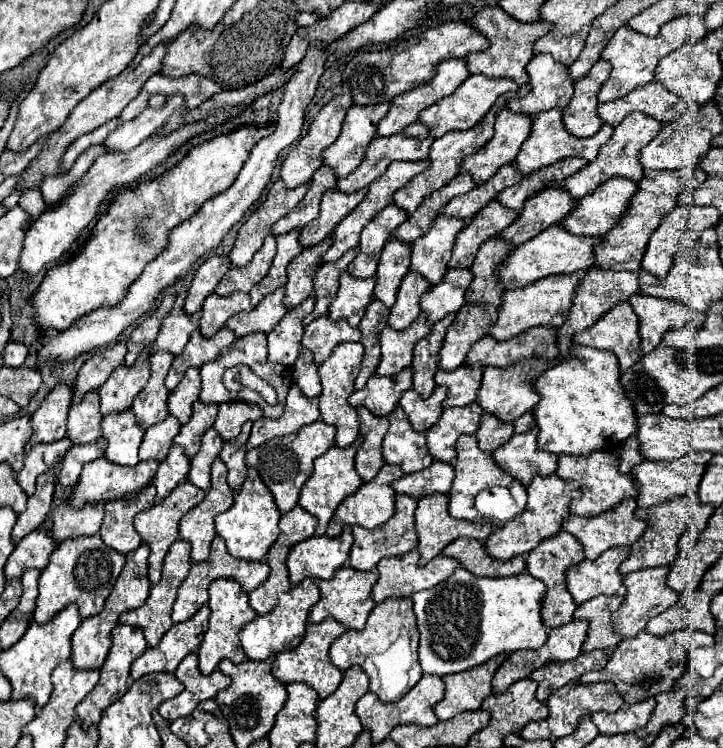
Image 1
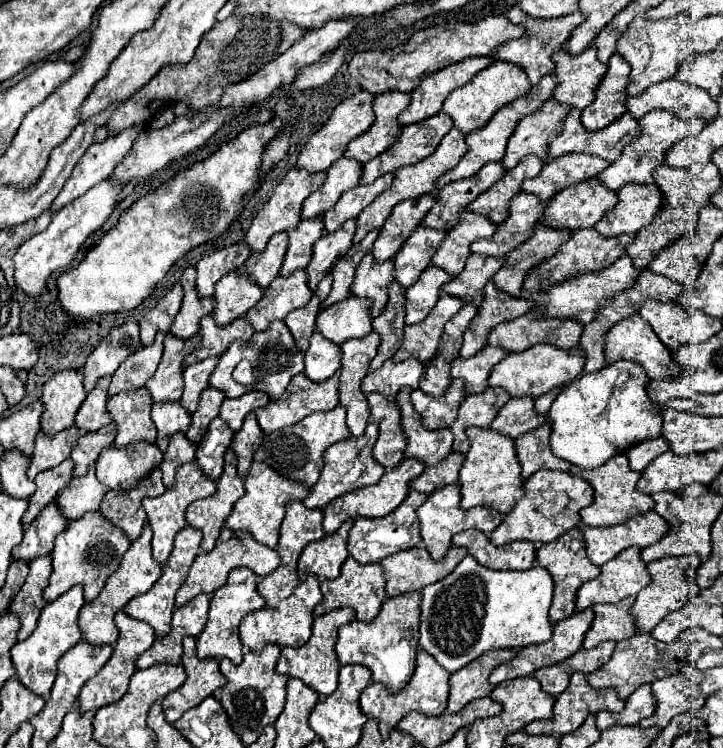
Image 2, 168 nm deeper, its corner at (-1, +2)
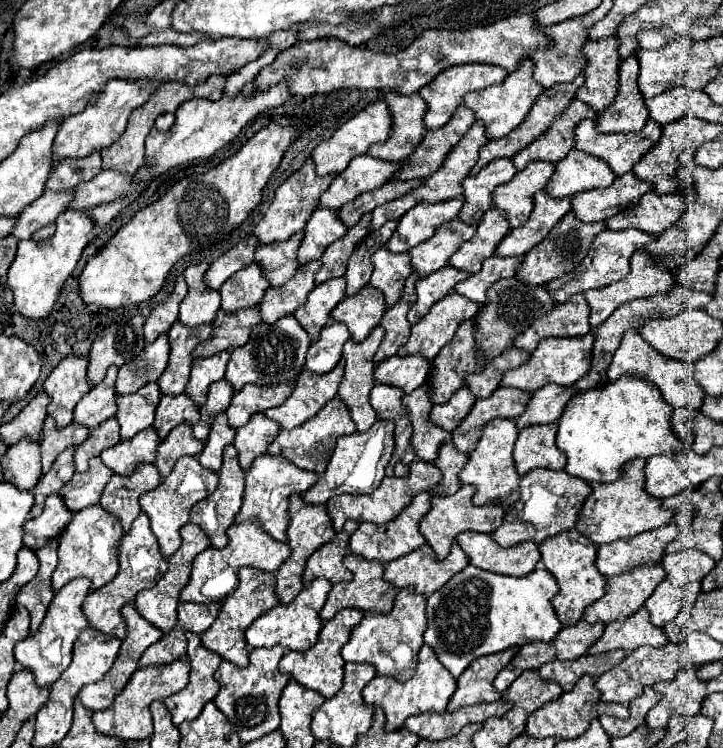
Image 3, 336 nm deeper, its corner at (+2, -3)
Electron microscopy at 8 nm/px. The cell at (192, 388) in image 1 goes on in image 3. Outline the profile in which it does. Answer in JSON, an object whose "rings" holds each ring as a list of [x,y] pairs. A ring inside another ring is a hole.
{"rings":[[[221,351],[213,357],[197,357],[193,361],[191,379],[187,383],[185,393],[193,401],[197,401],[197,405],[203,405],[207,401],[207,387],[225,375],[225,367],[227,367],[229,357],[231,357],[231,351]]]}

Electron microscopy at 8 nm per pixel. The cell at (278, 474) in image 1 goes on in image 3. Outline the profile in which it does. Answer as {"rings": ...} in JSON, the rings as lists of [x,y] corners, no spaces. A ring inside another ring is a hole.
{"rings":[[[335,397],[331,399],[315,417],[311,417],[309,421],[305,421],[303,425],[299,427],[293,427],[293,429],[283,429],[279,433],[279,437],[269,445],[267,453],[271,455],[279,455],[279,457],[285,457],[287,461],[295,463],[297,467],[301,469],[307,469],[307,471],[315,471],[315,473],[325,473],[327,469],[327,463],[331,459],[331,453],[335,449],[335,441],[341,437],[341,435],[349,435],[349,433],[355,433],[357,427],[349,415],[349,409],[347,405]]]}

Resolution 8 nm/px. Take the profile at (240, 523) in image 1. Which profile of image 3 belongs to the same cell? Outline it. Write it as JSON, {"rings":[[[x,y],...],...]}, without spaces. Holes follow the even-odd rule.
{"rings":[[[263,453],[257,457],[247,471],[247,483],[245,483],[245,493],[243,493],[243,507],[239,515],[235,517],[235,523],[247,521],[251,517],[259,517],[261,525],[269,531],[271,537],[279,541],[287,541],[287,525],[289,525],[289,497],[293,493],[303,493],[307,491],[315,481],[319,479],[317,473],[297,469],[297,465],[285,461],[283,457],[277,455],[267,455]]]}

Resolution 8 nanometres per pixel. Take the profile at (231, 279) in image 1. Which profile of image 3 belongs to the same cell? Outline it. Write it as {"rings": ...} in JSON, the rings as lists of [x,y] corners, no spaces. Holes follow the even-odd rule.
{"rings":[[[303,231],[295,233],[287,241],[275,241],[269,245],[259,245],[255,251],[255,261],[259,263],[263,275],[269,279],[271,287],[281,287],[299,269],[297,249],[303,241]]]}

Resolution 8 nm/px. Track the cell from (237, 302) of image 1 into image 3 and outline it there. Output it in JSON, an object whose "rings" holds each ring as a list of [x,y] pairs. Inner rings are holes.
{"rings":[[[251,263],[221,285],[221,309],[225,313],[235,313],[239,309],[253,307],[263,299],[265,289],[269,289],[269,281],[263,277],[261,267]]]}

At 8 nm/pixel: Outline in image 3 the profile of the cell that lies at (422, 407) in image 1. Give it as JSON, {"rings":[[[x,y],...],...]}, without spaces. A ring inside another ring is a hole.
{"rings":[[[461,387],[461,391],[457,391],[451,397],[451,401],[433,407],[433,411],[431,411],[433,423],[443,427],[445,431],[455,431],[455,427],[461,425],[461,421],[467,417],[467,413],[471,411],[475,401],[477,401],[475,395],[467,387]]]}

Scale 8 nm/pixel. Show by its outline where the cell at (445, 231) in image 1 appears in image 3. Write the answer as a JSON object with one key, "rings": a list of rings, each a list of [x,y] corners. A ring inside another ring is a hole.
{"rings":[[[489,209],[481,223],[477,225],[477,233],[473,239],[469,239],[449,261],[451,267],[465,269],[471,273],[477,273],[481,269],[483,259],[491,257],[499,245],[499,241],[511,231],[509,221],[505,217],[505,211]]]}

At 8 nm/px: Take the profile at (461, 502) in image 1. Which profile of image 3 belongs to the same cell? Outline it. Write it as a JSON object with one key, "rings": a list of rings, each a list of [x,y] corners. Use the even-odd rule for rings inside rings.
{"rings":[[[493,419],[485,429],[477,443],[477,449],[469,455],[467,465],[459,473],[461,483],[471,483],[477,487],[477,493],[473,501],[477,505],[485,505],[485,501],[491,501],[495,497],[509,499],[509,503],[519,501],[519,473],[515,469],[513,461],[513,445],[517,439],[517,425],[515,419]]]}

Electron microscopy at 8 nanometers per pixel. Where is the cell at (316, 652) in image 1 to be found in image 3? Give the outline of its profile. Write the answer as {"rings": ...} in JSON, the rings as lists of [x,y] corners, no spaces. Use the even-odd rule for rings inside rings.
{"rings":[[[343,609],[343,611],[339,611],[335,615],[335,619],[327,621],[323,625],[319,641],[311,649],[303,651],[303,653],[297,653],[297,651],[287,651],[285,653],[285,657],[279,663],[281,673],[293,675],[293,679],[297,683],[305,685],[307,689],[313,689],[313,691],[321,693],[327,699],[333,697],[343,685],[343,665],[345,665],[345,661],[341,659],[341,647],[349,641],[351,631],[361,623],[361,619],[363,619],[363,611],[359,611],[359,609]]]}

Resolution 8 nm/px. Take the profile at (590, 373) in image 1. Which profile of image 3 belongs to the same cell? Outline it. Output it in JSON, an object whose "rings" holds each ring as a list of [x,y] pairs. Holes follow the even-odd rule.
{"rings":[[[623,375],[621,379],[607,383],[605,387],[595,387],[575,395],[569,401],[563,417],[559,419],[559,431],[557,431],[557,447],[567,455],[565,471],[585,481],[611,483],[621,477],[625,463],[629,463],[631,459],[637,457],[649,459],[653,455],[669,455],[681,451],[683,443],[671,429],[671,411],[673,411],[671,405],[665,403],[661,391],[657,391],[653,383],[631,375]]]}

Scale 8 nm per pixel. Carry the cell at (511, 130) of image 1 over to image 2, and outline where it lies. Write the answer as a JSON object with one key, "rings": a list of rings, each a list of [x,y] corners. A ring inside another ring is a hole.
{"rings":[[[548,98],[548,102],[544,102],[534,114],[524,116],[516,124],[506,146],[506,154],[500,160],[504,170],[514,168],[528,154],[544,158],[544,146],[548,144],[548,138],[560,130],[560,118],[564,118],[568,110],[570,106],[560,106],[556,100]]]}

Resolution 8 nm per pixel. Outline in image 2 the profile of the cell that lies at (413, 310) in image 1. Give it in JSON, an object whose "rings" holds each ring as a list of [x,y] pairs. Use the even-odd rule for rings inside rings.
{"rings":[[[428,266],[420,278],[404,290],[406,296],[406,324],[422,322],[434,304],[440,298],[440,286],[446,284],[452,276],[436,266]]]}

